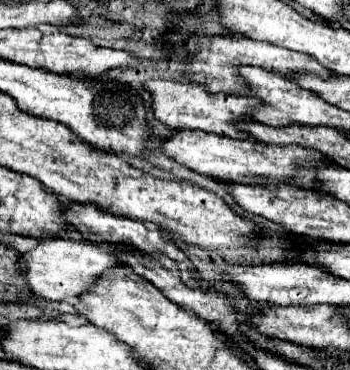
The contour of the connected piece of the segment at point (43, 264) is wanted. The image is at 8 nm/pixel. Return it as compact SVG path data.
M51 238L51 240L39 242L37 248L21 254L19 266L25 270L27 288L31 290L35 298L65 300L65 298L75 298L79 290L87 290L93 278L97 278L97 274L101 274L103 270L115 268L119 260L115 250L119 250L119 246L95 246L87 240L71 242L71 240Z

